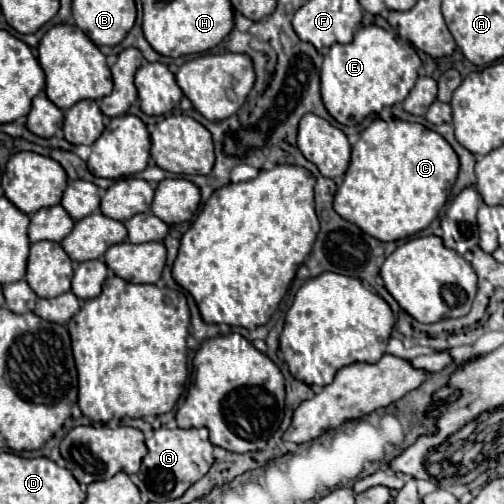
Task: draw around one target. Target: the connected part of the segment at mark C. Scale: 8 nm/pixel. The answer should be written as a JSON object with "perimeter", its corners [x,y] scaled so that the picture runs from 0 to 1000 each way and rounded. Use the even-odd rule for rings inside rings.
{"perimeter":[[[750,234],[714,266],[714,278],[698,290],[698,317],[687,337],[683,361],[667,381],[663,417],[683,437],[706,444],[726,464],[758,480],[782,480],[782,476],[821,468],[825,460],[849,452],[853,440],[869,429],[869,421],[885,405],[889,389],[897,385],[909,333],[913,321],[905,302],[869,262],[825,242],[794,236],[762,242]]]}

